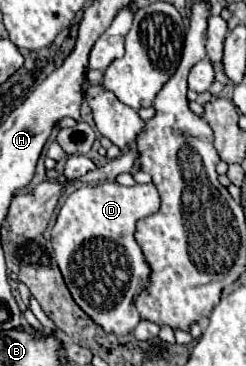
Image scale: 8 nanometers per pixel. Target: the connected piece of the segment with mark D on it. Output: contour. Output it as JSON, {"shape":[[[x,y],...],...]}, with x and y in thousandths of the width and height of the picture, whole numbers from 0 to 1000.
{"shape":[[[415,495],[382,511],[350,505],[309,516],[293,533],[276,533],[276,544],[236,577],[228,609],[211,620],[211,669],[220,669],[236,730],[260,751],[268,784],[293,801],[309,833],[431,910],[520,915],[569,883],[569,861],[561,844],[545,839],[545,822],[610,773],[602,762],[610,724],[593,719],[545,637],[553,637],[553,609],[577,593],[634,582],[642,566],[650,566],[650,538],[618,500],[504,511],[472,495]]]}

